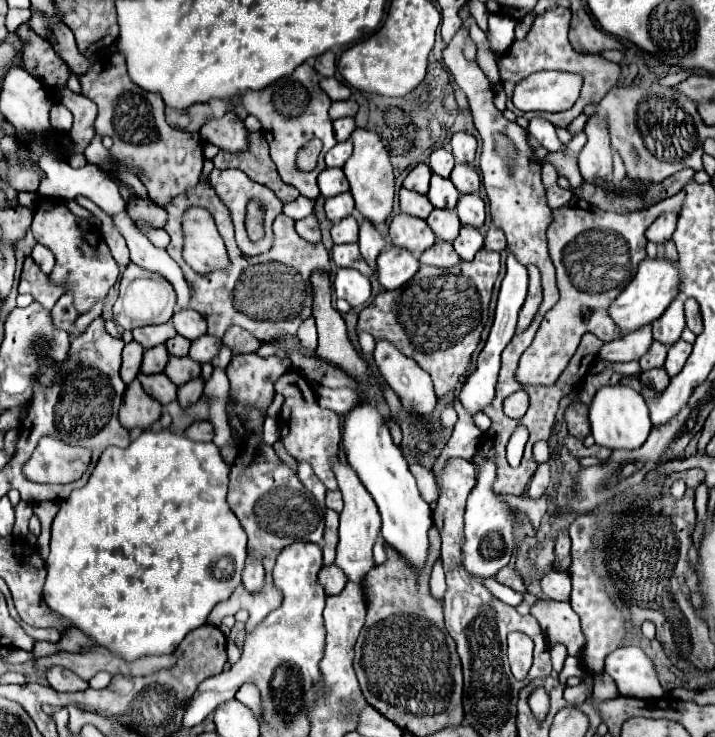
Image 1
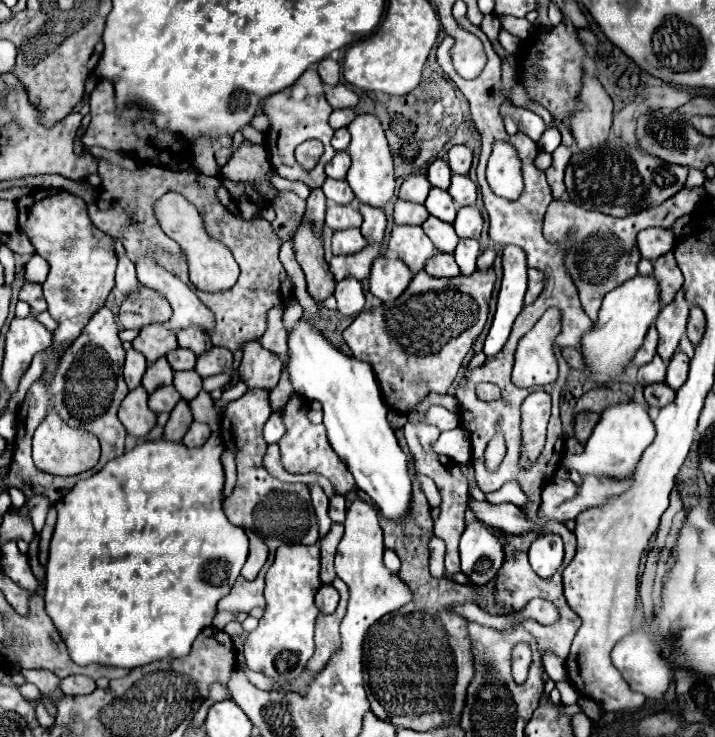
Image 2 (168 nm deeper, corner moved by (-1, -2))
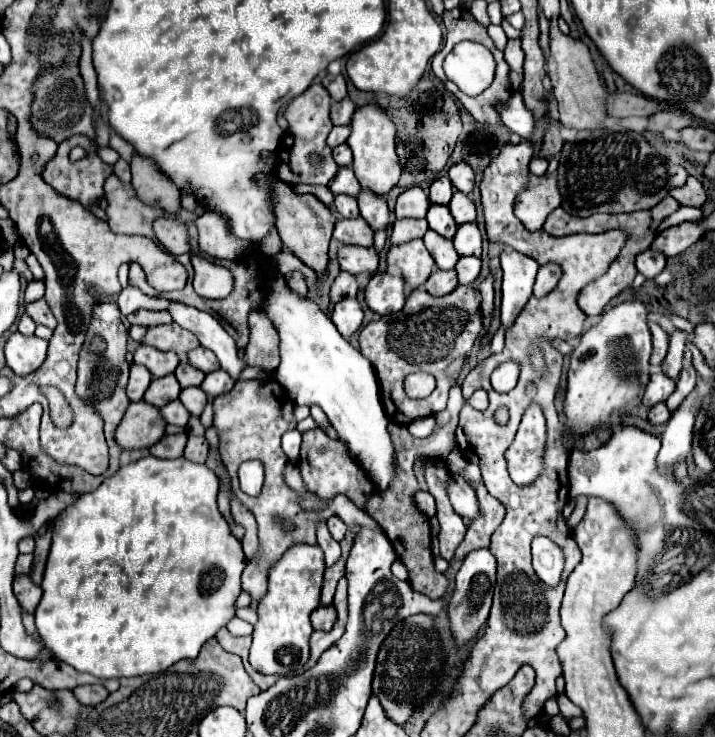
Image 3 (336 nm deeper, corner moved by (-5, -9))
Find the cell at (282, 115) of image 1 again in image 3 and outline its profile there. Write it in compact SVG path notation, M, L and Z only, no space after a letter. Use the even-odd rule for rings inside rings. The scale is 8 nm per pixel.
M312 84L304 94L296 96L284 110L284 118L288 120L288 130L280 140L280 148L276 150L276 174L290 186L298 184L320 184L326 186L334 174L338 172L338 164L332 158L332 148L326 144L326 138L332 130L330 120L330 104L332 98L322 84ZM318 152L322 156L322 164L314 166L310 162L310 154Z

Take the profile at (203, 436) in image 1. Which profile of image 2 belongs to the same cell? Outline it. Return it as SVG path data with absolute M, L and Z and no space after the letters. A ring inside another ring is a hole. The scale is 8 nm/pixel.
M192 423L190 425L190 429L188 429L188 433L184 435L184 439L182 439L182 443L186 445L186 447L202 447L206 441L208 441L208 437L210 437L210 427L208 425L204 425L204 423Z

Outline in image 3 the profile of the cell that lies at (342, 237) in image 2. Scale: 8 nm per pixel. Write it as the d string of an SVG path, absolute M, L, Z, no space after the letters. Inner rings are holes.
M346 244L338 250L338 262L342 270L356 276L362 272L376 272L378 254L374 248L360 248L360 246Z

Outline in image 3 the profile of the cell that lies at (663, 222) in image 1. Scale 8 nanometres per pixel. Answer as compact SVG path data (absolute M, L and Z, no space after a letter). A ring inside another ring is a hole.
M644 250L636 256L636 268L638 272L642 272L646 278L654 278L656 274L660 274L666 266L666 256L660 254L658 250Z

